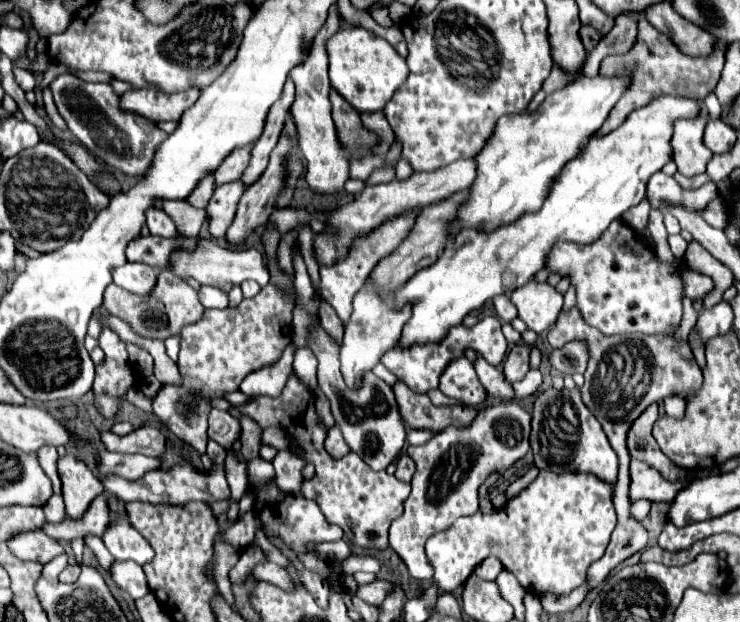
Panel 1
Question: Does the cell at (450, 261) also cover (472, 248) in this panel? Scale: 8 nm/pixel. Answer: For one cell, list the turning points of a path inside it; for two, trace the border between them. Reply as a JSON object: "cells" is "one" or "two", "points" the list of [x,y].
{"cells":"one","points":[[461,255]]}

